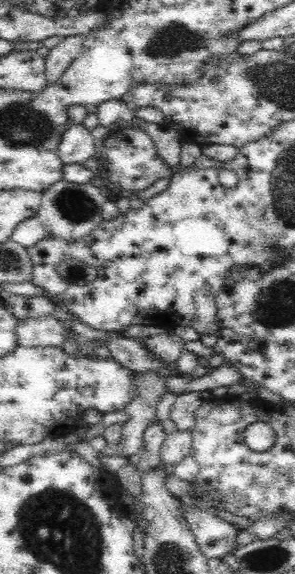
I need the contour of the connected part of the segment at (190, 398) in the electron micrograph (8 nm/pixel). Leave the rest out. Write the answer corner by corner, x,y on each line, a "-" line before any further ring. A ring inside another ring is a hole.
200,390
195,392
184,392
171,407
170,419
176,424
176,429
180,433
191,431
195,424
194,412
196,408
204,402
216,399
210,390

